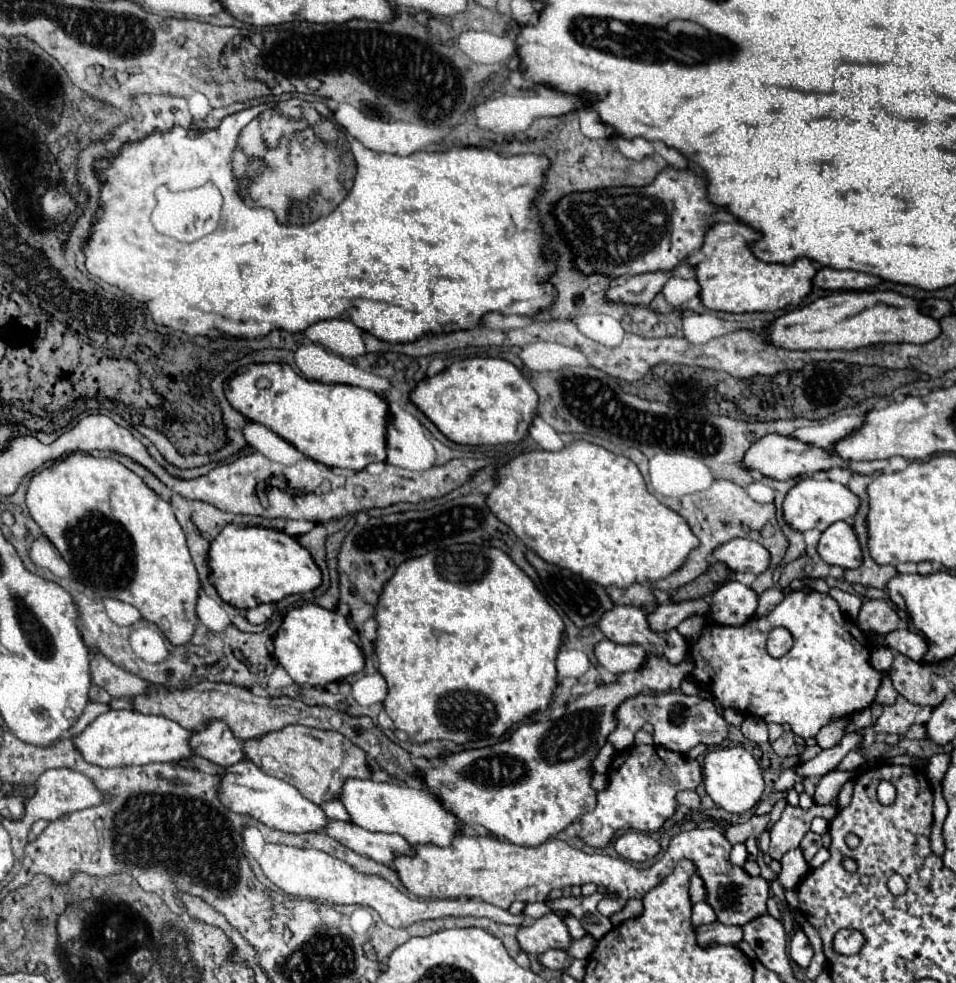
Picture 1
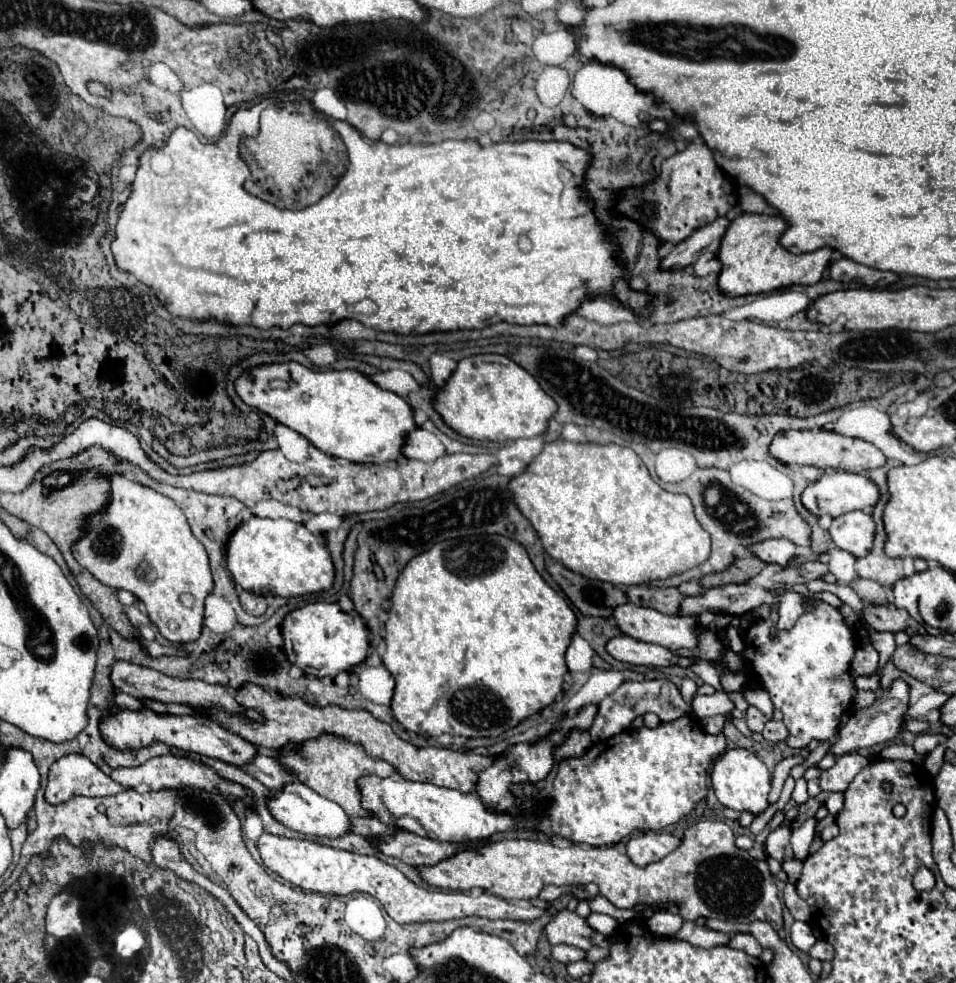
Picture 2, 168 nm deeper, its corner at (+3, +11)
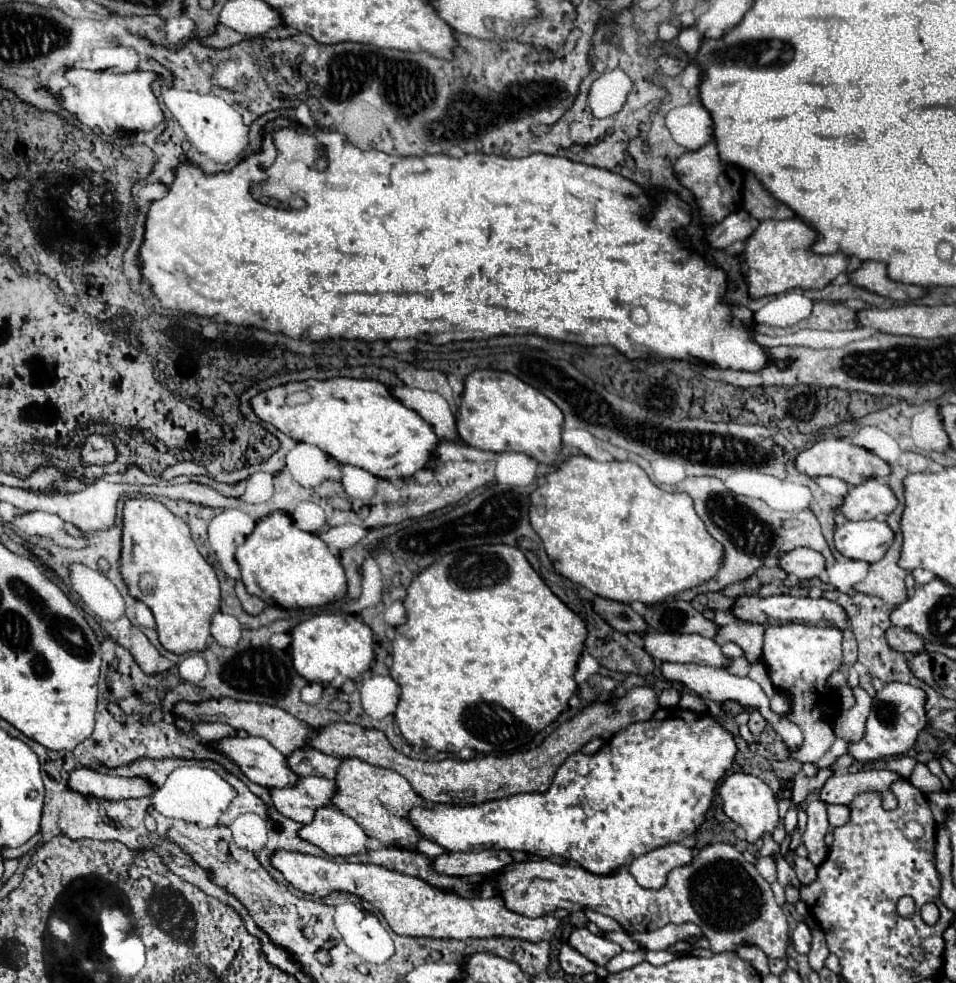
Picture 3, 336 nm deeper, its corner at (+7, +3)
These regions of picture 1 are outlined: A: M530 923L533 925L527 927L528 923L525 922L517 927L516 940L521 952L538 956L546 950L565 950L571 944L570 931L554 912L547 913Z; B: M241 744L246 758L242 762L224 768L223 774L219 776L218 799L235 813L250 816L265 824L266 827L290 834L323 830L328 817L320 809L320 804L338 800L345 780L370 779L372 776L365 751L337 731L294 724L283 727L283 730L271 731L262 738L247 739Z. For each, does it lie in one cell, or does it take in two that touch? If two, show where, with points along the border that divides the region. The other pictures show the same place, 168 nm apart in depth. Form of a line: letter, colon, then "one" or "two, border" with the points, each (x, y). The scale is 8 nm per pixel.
A: one
B: two, border (245, 758), (248, 758), (264, 772), (285, 779), (305, 797), (319, 806)

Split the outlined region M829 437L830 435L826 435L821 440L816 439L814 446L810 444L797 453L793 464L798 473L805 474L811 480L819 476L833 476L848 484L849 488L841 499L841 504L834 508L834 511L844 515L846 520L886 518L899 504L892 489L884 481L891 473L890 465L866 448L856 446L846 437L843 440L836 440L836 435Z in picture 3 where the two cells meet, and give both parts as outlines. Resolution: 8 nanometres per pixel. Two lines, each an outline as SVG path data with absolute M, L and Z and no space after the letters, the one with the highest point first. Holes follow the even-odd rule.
M826 435L824 438L816 439L814 446L808 445L807 448L797 453L796 459L793 460L798 473L805 474L811 480L819 476L833 476L842 480L848 485L863 484L865 480L871 478L887 479L891 473L890 465L888 465L882 458L878 458L866 450L852 443L852 440L844 438L843 440L836 440L836 435Z
M871 478L863 484L849 485L834 511L848 521L884 519L898 504L892 489L883 479Z

